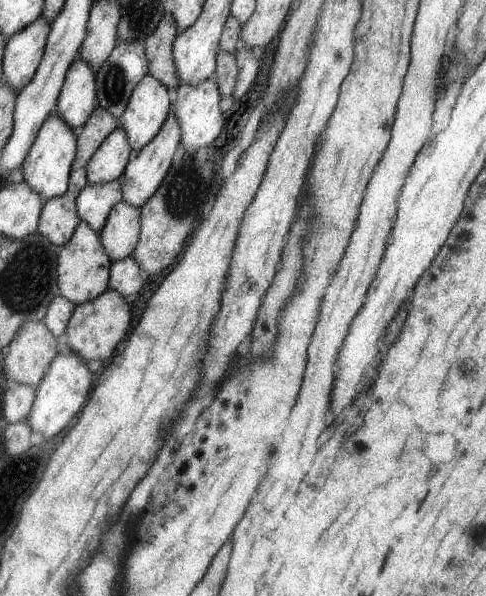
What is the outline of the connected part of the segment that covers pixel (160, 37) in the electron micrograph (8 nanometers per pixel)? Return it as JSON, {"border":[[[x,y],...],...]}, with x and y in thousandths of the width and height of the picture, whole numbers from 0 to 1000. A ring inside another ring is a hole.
{"border":[[[354,29],[331,34],[319,52],[294,69],[305,99],[305,122],[331,134],[346,149],[364,149],[374,136],[358,104],[358,69],[368,55]]]}

